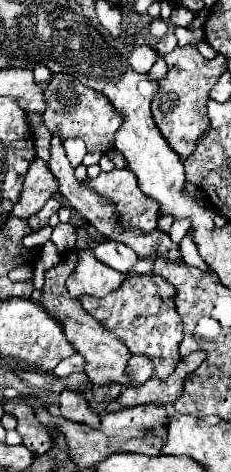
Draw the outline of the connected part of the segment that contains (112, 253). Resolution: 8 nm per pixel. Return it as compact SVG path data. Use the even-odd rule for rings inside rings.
M115 240L95 246L93 254L99 262L103 262L105 266L115 268L123 274L127 274L133 268L133 264L139 260L139 256L129 246L125 246L123 242L115 242Z

